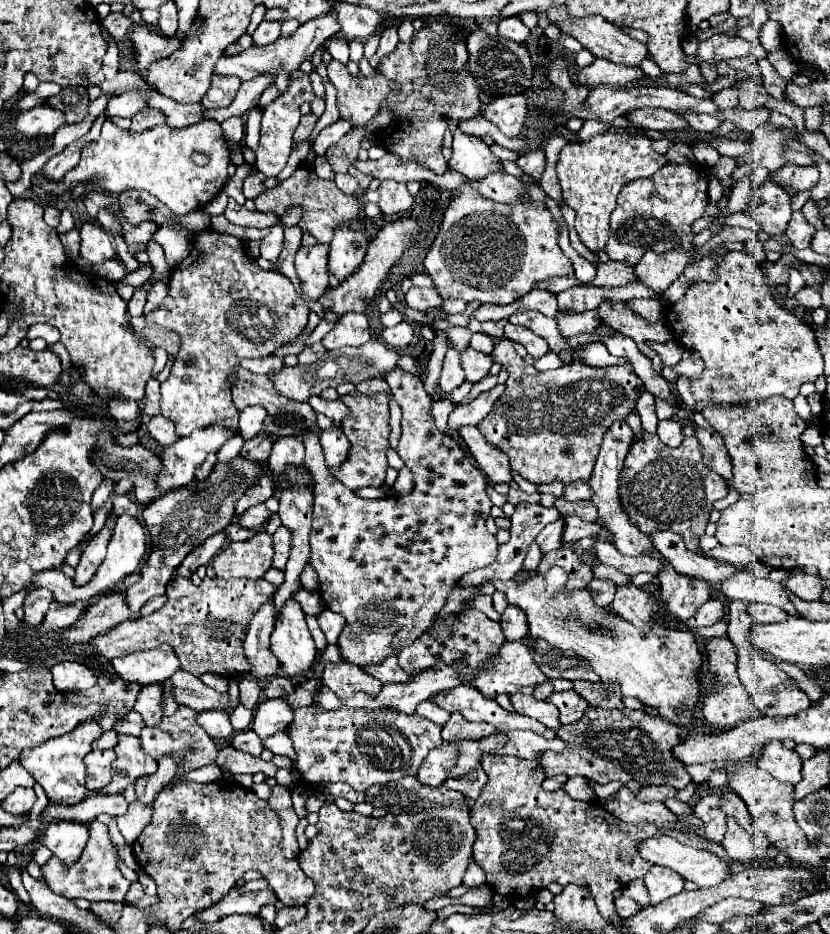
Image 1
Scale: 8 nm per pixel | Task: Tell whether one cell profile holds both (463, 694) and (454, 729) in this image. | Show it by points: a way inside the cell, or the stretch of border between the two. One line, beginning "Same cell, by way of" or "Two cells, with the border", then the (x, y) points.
Two cells, with the border (451, 714), (455, 712), (461, 713), (465, 717), (465, 720), (471, 722), (483, 722), (484, 725), (494, 726), (497, 730)

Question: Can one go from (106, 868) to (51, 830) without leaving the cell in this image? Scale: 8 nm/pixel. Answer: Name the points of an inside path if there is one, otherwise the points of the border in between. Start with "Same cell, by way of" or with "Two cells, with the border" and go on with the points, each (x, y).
Two cells, with the border (53, 856), (57, 857), (61, 864), (66, 867), (74, 865), (86, 848), (89, 839), (88, 826)

